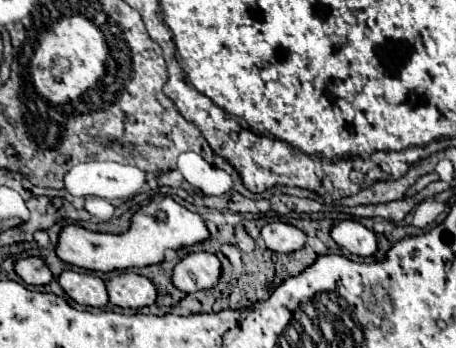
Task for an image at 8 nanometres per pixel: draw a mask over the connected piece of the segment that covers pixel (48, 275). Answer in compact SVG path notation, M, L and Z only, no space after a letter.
M26 257L16 263L16 273L28 285L48 285L52 281L52 271L42 257Z

